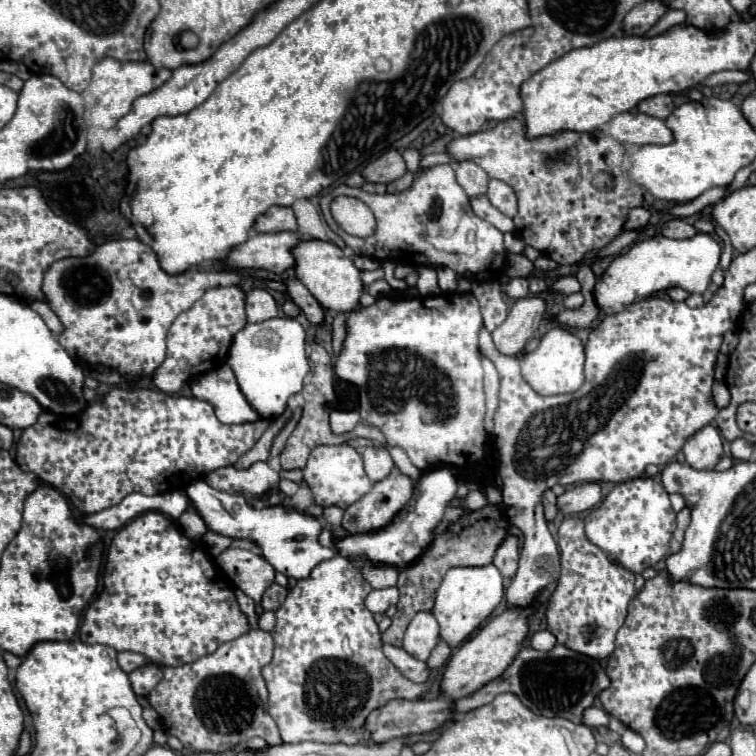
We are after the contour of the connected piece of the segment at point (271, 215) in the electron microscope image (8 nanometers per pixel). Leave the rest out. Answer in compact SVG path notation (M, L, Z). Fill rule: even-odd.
M271 207L255 219L257 233L281 233L283 229L297 231L297 221L289 207Z

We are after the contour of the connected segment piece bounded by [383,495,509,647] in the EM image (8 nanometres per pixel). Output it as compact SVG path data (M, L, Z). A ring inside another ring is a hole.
M487 495L487 497L489 497L487 507L483 507L477 513L467 513L459 523L449 527L443 535L437 535L431 541L431 545L425 549L425 555L419 561L415 561L413 565L399 571L397 589L401 595L397 601L397 613L393 617L393 623L383 633L383 643L401 647L401 639L403 639L403 633L405 633L409 621L413 619L415 613L433 609L435 591L441 585L443 575L451 567L481 567L481 565L489 565L493 561L493 555L495 555L499 543L509 533L509 521L503 515L503 511L495 507L501 501L501 495Z

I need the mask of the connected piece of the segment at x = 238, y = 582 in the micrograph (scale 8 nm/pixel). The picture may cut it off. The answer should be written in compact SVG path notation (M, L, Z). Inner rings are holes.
M229 547L227 551L223 551L215 559L215 565L229 585L241 589L255 601L257 615L263 613L261 595L274 582L275 569L261 555L239 547Z

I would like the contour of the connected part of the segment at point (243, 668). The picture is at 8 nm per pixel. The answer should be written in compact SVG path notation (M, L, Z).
M251 629L193 663L165 667L163 679L147 697L149 705L163 719L163 731L175 735L187 751L219 753L251 737L263 737L269 745L281 745L279 729L267 713L267 687L261 677L261 667L271 661L271 655L271 633Z

